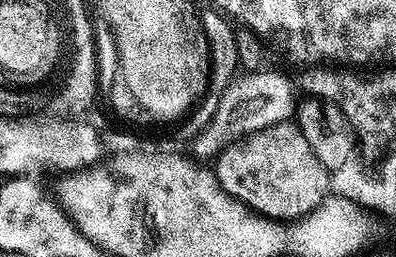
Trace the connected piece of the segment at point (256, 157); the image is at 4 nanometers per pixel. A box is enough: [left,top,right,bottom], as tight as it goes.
[213,124,332,222]

